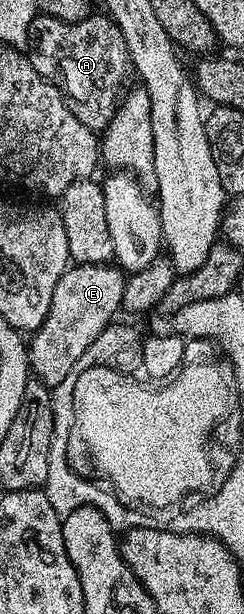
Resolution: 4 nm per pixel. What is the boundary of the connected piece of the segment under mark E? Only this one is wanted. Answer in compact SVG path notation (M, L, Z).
M81 263L68 266L67 272L53 289L53 301L45 321L29 339L29 367L34 378L54 389L69 377L73 364L85 354L85 349L97 341L106 327L120 314L126 278L118 266L111 263Z

